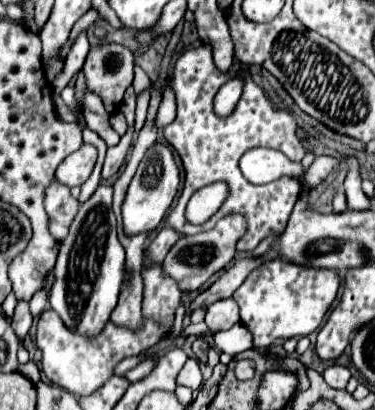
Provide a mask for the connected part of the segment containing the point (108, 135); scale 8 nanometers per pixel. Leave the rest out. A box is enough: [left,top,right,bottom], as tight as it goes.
[81,88,119,146]

